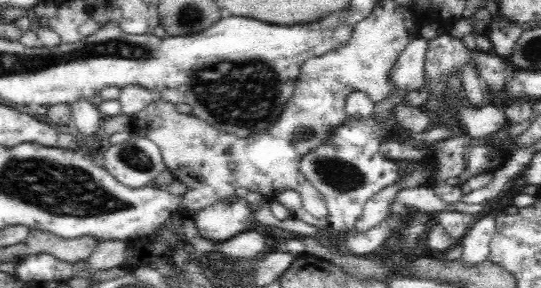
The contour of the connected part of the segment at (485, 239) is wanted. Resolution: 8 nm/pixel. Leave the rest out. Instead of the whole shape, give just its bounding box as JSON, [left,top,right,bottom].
[457,213,496,264]

